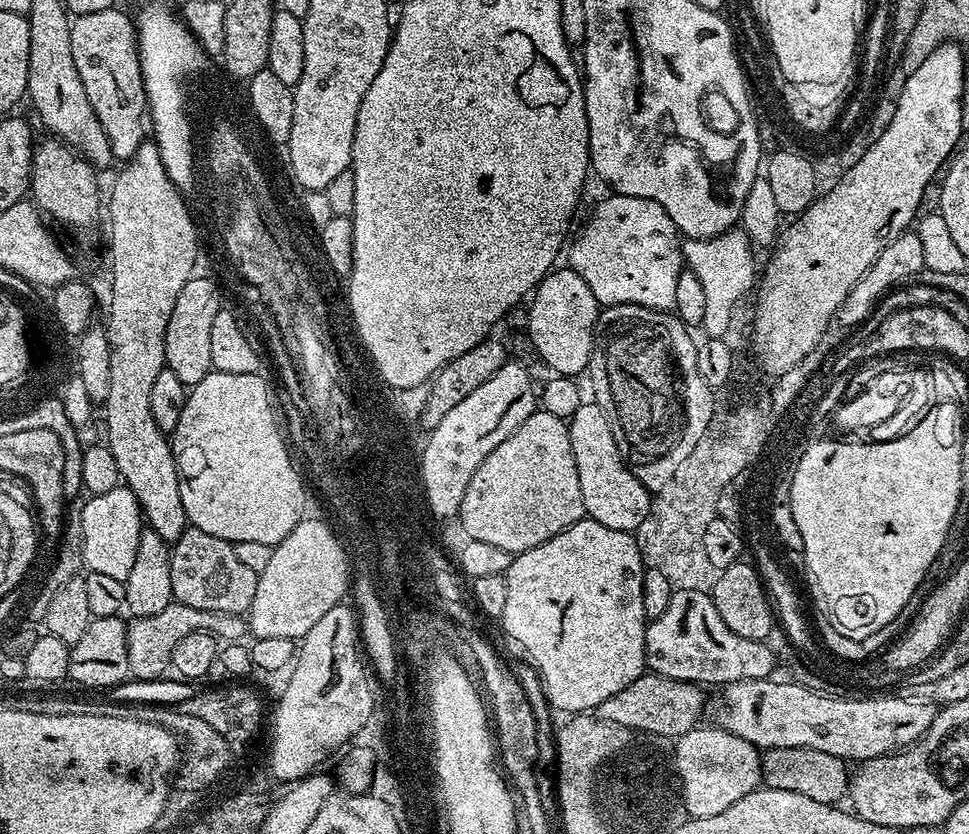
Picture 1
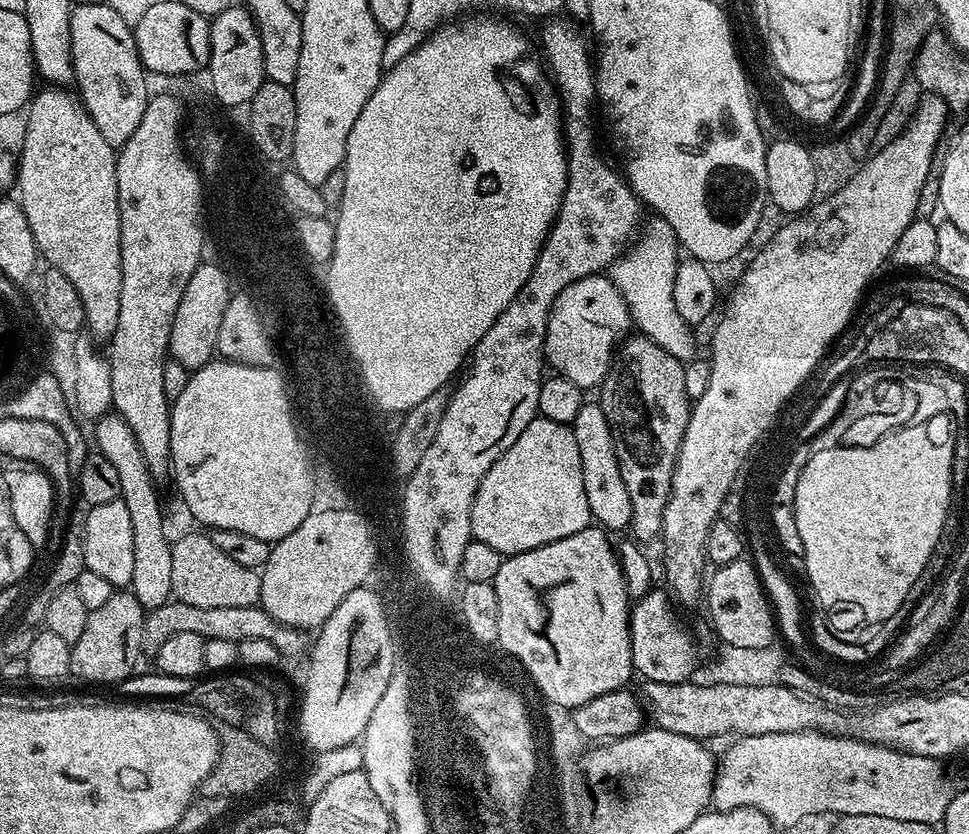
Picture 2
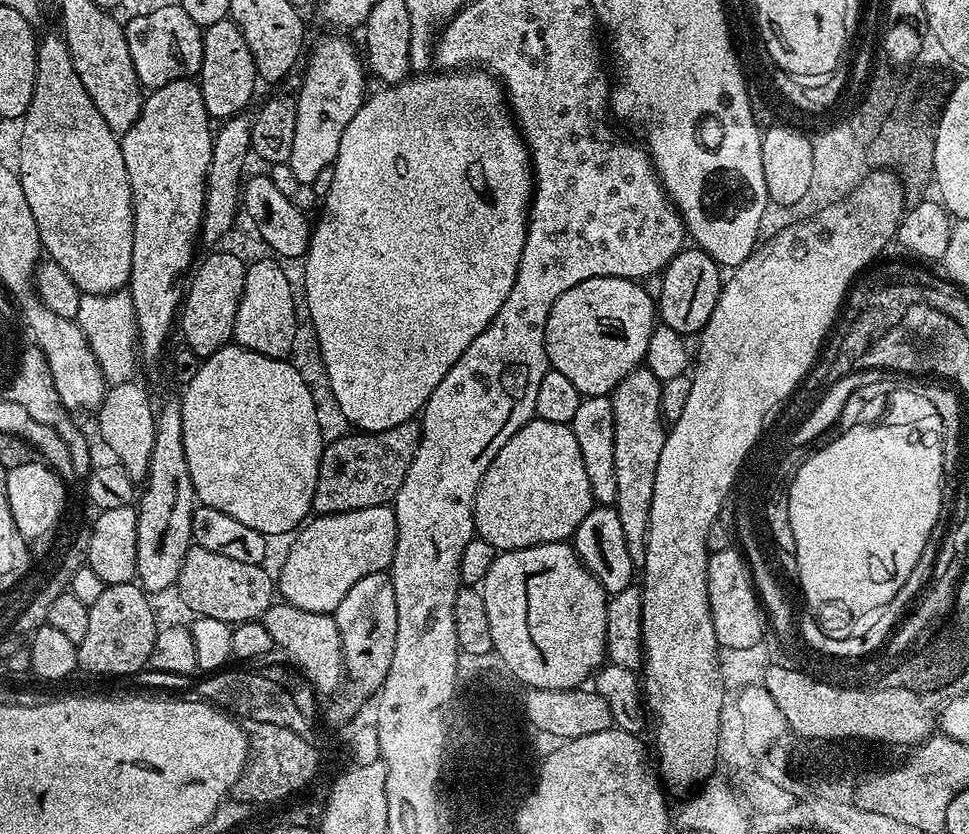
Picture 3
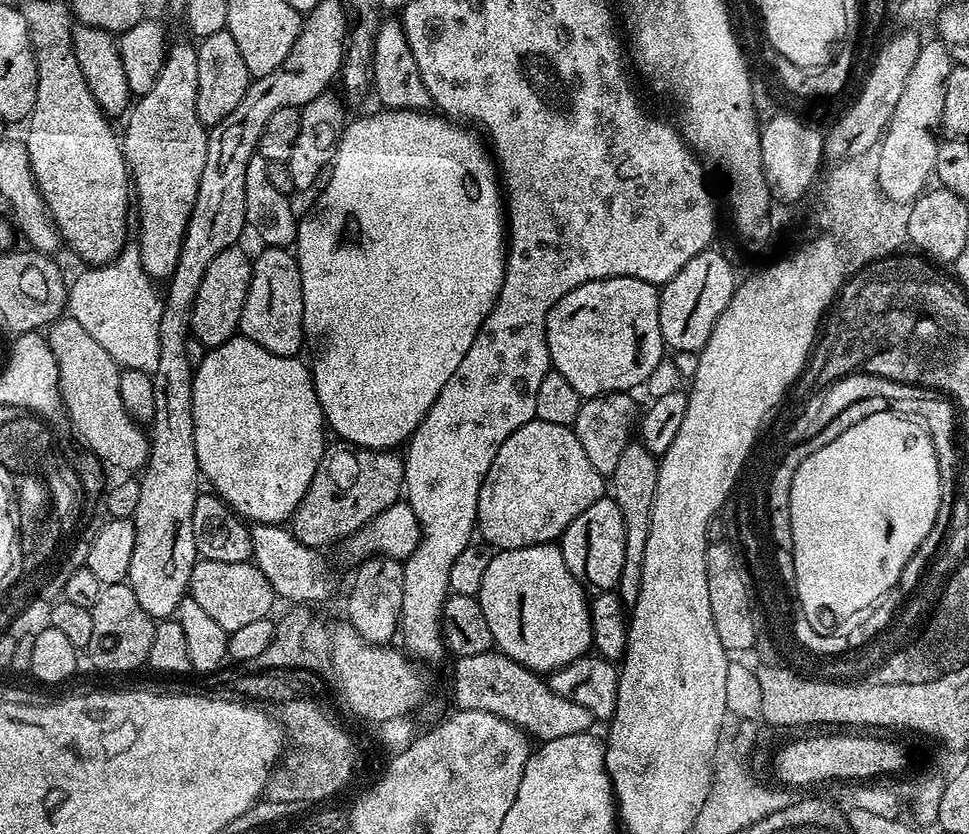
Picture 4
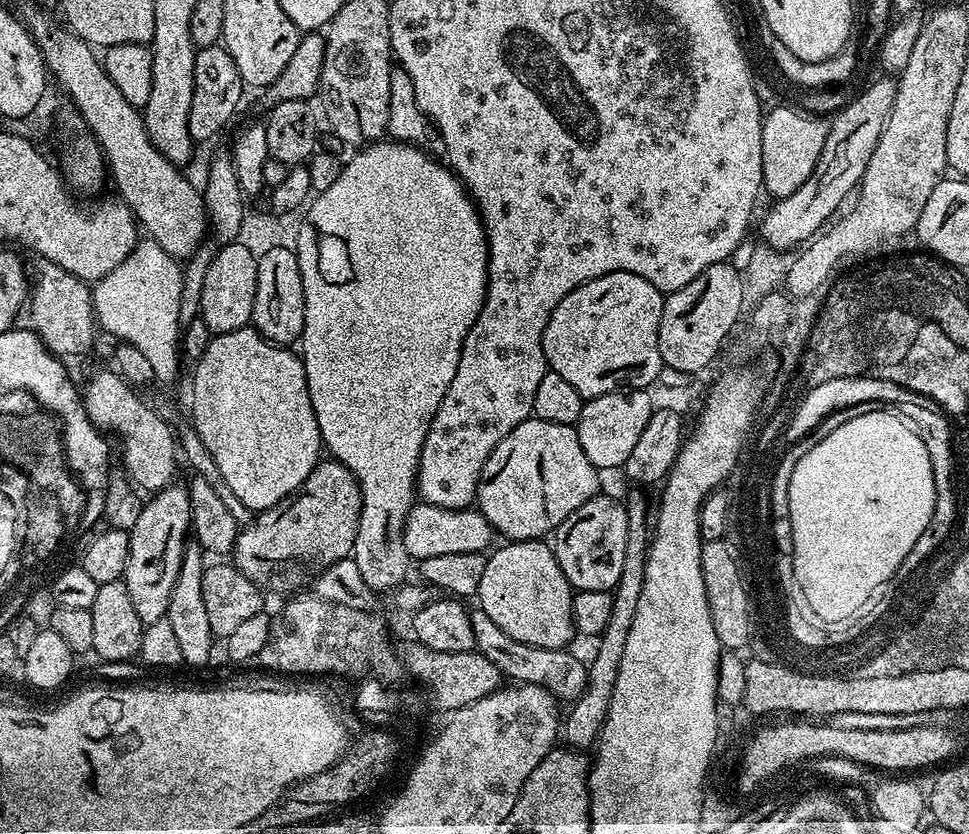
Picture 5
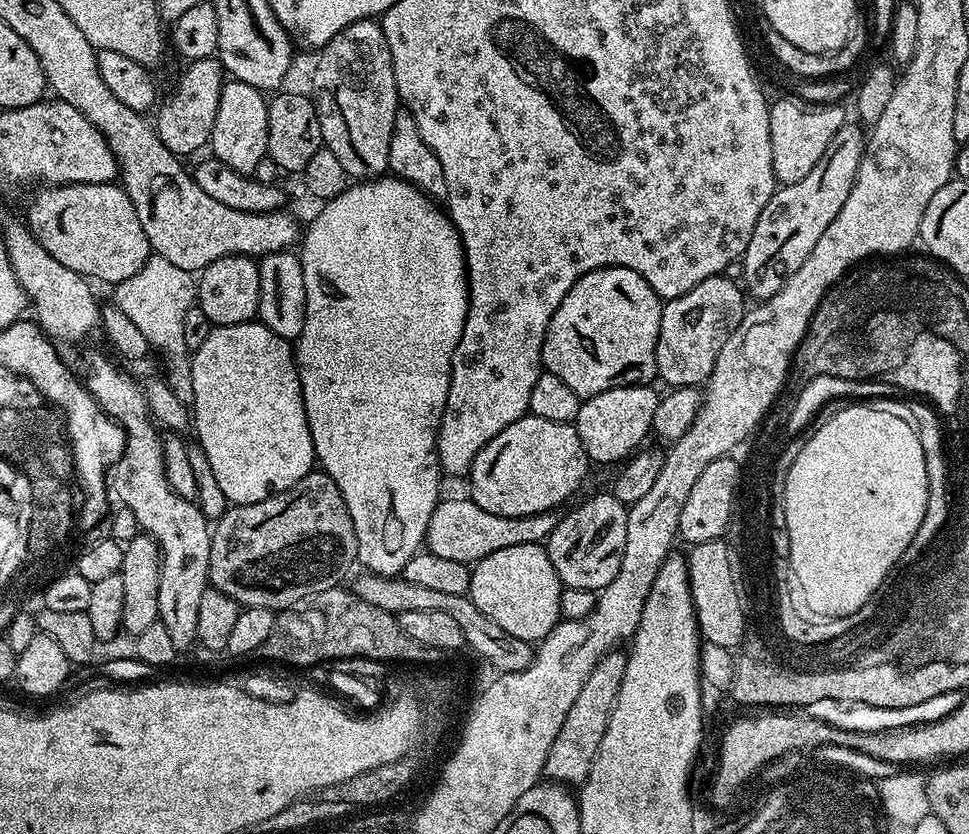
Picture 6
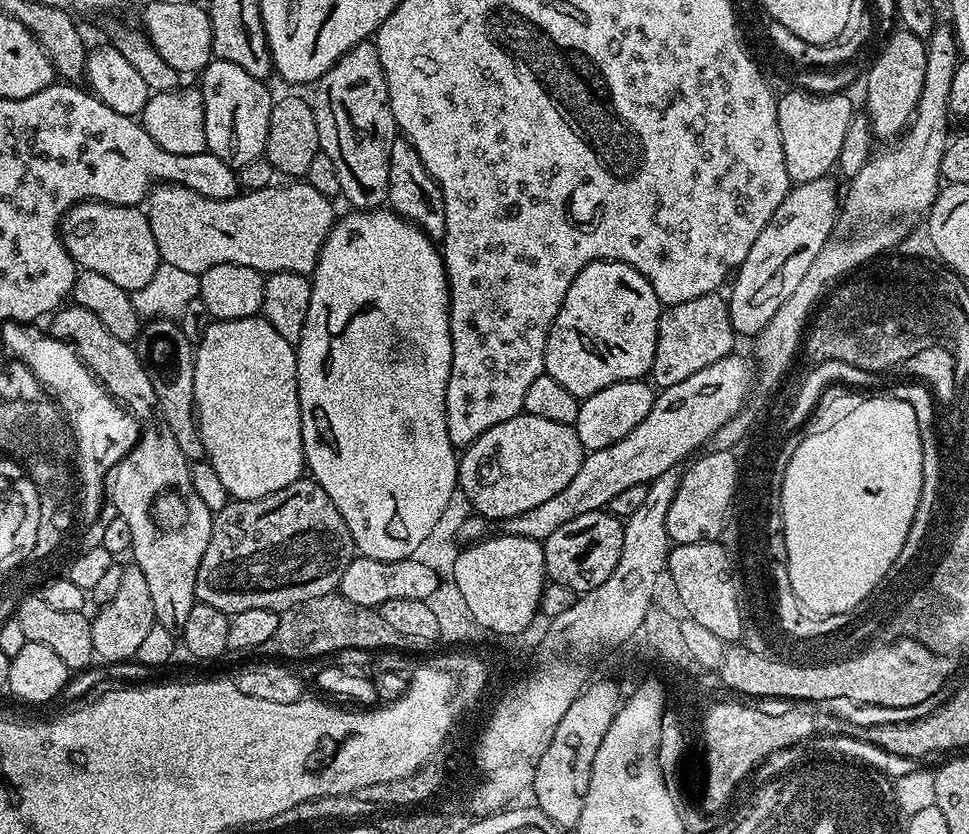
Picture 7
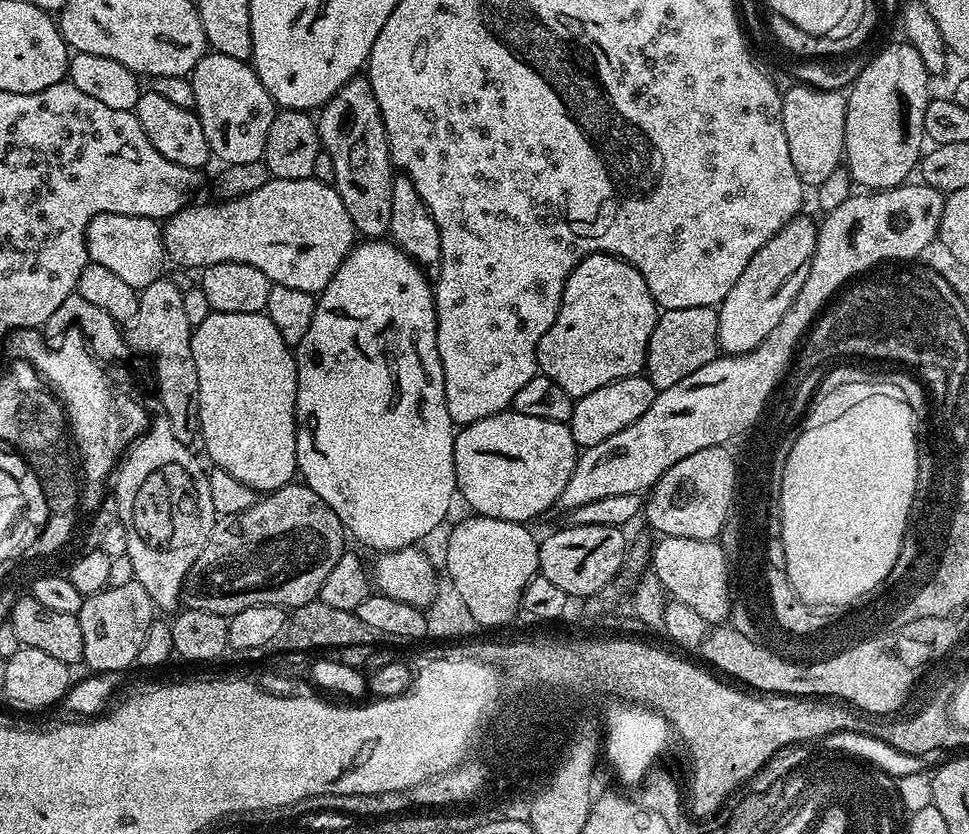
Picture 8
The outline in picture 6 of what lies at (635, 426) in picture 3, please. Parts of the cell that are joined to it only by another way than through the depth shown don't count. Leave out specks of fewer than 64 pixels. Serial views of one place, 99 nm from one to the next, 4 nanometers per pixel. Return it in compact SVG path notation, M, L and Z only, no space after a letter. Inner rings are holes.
M610 651L598 662L598 666L594 666L594 670L590 670L590 678L582 682L582 691L578 698L574 698L574 706L570 706L570 714L566 714L566 722L562 722L562 730L558 730L554 746L550 746L550 754L546 754L544 776L549 781L561 786L583 785L598 754L598 746L602 746L602 734L606 734L618 690L622 690L627 661L628 657L623 651Z

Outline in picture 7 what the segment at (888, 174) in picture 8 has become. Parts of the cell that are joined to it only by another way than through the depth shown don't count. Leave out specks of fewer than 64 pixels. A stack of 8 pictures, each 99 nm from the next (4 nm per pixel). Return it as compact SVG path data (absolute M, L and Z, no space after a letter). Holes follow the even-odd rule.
M897 30L884 44L868 72L868 89L864 100L868 103L866 115L872 123L872 134L877 141L888 142L907 128L918 106L922 94L922 82L926 82L926 54L928 46L925 37Z

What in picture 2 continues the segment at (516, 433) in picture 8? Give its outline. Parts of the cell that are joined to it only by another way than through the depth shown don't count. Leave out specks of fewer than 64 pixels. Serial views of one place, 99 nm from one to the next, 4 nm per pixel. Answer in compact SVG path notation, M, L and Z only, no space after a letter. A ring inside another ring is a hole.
M543 418L531 420L518 434L514 446L510 446L486 470L478 490L474 494L472 535L478 542L492 546L504 558L570 538L593 523L590 502L586 502L586 486L582 486L582 457L578 454L578 442L571 427L562 422L550 422Z

